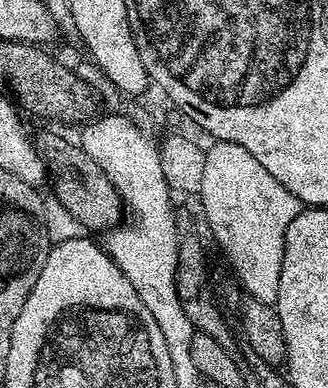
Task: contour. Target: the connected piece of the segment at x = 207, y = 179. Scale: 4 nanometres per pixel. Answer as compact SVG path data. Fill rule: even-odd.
M214 141L207 152L207 165L204 167L203 182L199 191L199 197L203 208L207 212L207 220L209 227L213 233L213 241L225 253L227 261L233 265L233 270L237 273L237 278L241 281L243 289L249 293L248 297L257 302L276 303L279 296L279 272L283 264L283 248L285 247L285 233L291 224L291 220L295 220L295 216L301 213L303 204L291 192L287 192L287 188L279 180L275 180L275 176L271 176L271 172L267 172L267 168L263 168L263 164L259 164L259 160L255 156L251 156L251 152L247 152L247 148L243 148L239 144L231 144L230 142Z

